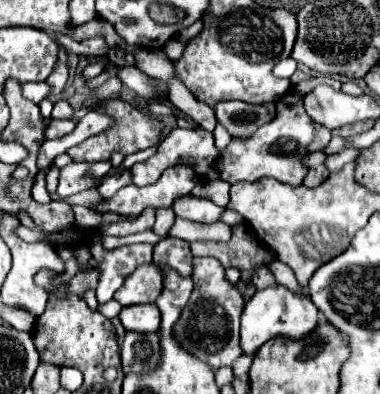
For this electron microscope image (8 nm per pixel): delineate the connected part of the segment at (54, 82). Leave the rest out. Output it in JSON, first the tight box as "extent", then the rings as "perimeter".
{"extent":[46,45,68,95],"perimeter":[[[60,45],[60,61],[56,65],[56,69],[50,73],[50,77],[46,79],[50,89],[52,89],[52,95],[54,93],[60,93],[68,81],[68,53],[66,49]]]}

